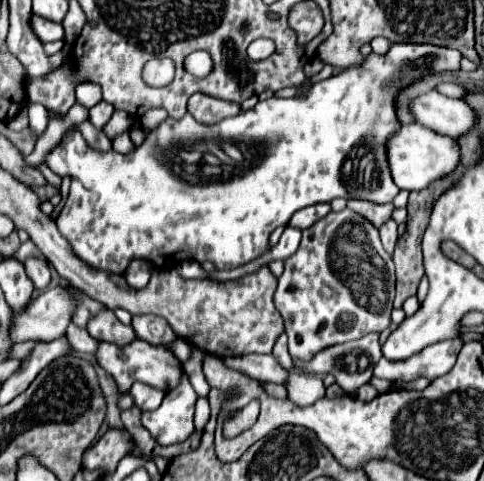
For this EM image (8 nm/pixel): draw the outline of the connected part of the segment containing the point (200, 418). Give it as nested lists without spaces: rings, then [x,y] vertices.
[[[199,399],[197,407],[195,407],[193,425],[195,425],[197,431],[203,431],[203,427],[205,427],[207,421],[209,421],[209,401],[207,399]]]

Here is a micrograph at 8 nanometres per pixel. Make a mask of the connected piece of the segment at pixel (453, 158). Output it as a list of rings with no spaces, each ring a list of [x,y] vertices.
[[[417,123],[403,125],[387,139],[387,163],[393,177],[393,183],[405,191],[419,191],[425,189],[435,179],[455,171],[459,159],[459,147],[455,139],[447,139],[445,135],[435,135],[435,131],[427,131]]]

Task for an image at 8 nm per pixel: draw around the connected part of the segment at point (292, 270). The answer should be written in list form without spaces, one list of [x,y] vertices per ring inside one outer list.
[[[351,209],[339,213],[331,211],[319,219],[319,223],[303,231],[301,245],[297,253],[285,261],[285,271],[275,291],[275,307],[283,317],[289,353],[303,363],[331,345],[387,329],[391,323],[393,299],[393,259],[383,249],[377,227]]]

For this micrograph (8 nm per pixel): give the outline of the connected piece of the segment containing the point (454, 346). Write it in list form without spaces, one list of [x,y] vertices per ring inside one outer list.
[[[453,337],[439,341],[435,345],[427,345],[419,355],[413,355],[411,359],[399,363],[389,363],[385,357],[381,357],[381,361],[373,369],[373,377],[403,381],[403,383],[409,383],[417,377],[437,379],[447,371],[451,371],[461,347],[463,347],[463,339]]]

